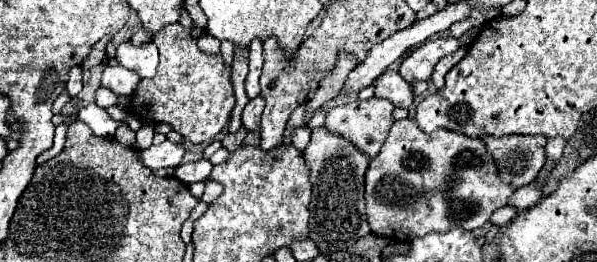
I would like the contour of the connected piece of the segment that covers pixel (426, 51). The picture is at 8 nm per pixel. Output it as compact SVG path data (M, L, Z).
M453 36L433 38L433 40L425 42L425 44L421 44L419 48L411 50L405 56L405 60L403 60L401 68L399 68L399 74L407 82L413 82L413 80L429 80L435 64L443 56L453 54L457 48L459 48L459 40L453 38Z

